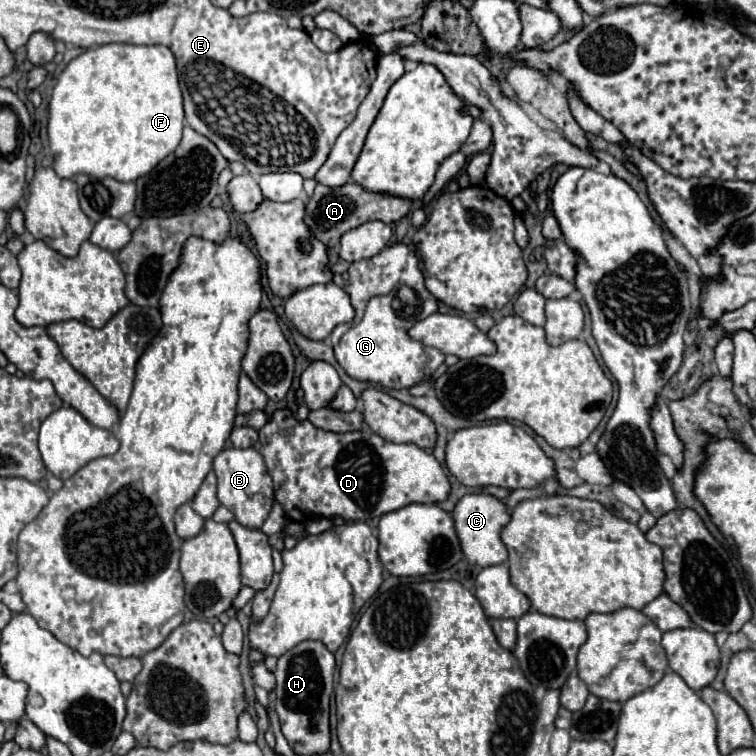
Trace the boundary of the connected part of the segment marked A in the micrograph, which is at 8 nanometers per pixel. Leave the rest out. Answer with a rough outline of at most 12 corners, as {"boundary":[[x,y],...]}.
{"boundary":[[358,183],[316,185],[304,223],[328,249],[366,221],[394,223],[410,201]]}

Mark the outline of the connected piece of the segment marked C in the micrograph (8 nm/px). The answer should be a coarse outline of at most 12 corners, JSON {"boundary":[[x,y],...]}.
{"boundary":[[464,495],[452,519],[470,565],[504,563],[506,505]]}

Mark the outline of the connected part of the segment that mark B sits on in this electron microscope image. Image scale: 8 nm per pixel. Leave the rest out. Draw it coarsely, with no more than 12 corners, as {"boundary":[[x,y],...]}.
{"boundary":[[256,449],[214,459],[218,501],[260,529],[274,485]]}

